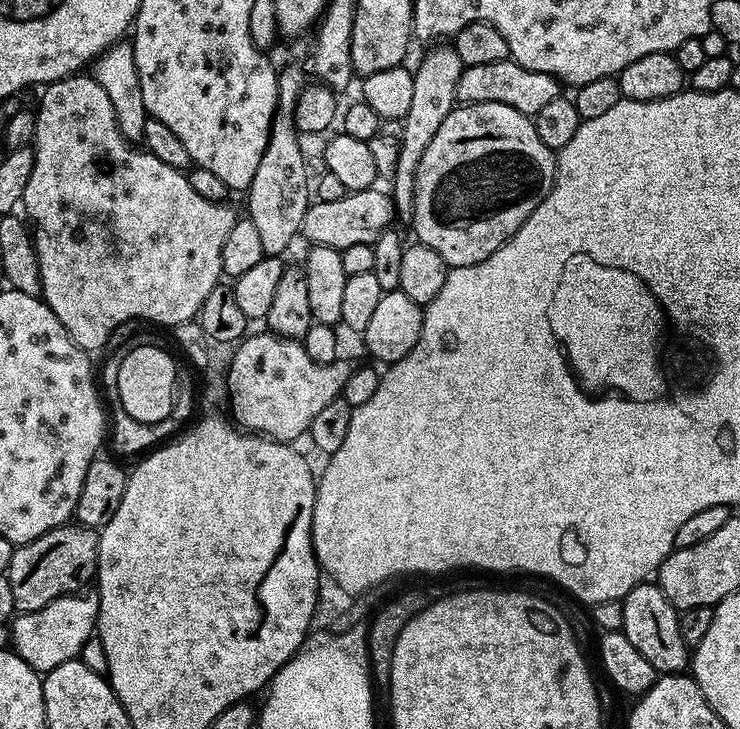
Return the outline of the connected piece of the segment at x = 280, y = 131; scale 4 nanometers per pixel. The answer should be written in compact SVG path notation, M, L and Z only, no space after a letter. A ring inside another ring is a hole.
M298 65L281 67L276 77L278 82L278 102L272 119L272 129L262 162L254 170L251 188L247 189L247 219L254 222L262 241L262 250L266 256L280 256L292 244L292 239L300 236L302 218L310 203L310 176L308 164L304 161L304 152L300 149L301 137L296 131L296 103L298 94L306 87L304 72Z

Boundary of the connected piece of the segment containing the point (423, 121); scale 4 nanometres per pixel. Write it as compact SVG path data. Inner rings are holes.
M436 42L420 60L420 65L414 68L414 95L410 102L410 110L406 110L400 128L400 149L396 152L396 169L392 172L392 188L390 195L396 208L396 215L404 222L411 221L416 197L416 175L418 162L422 162L422 154L426 154L426 146L434 142L434 134L438 134L442 122L446 122L452 109L457 107L456 91L462 78L465 65L458 58L458 50L448 42Z

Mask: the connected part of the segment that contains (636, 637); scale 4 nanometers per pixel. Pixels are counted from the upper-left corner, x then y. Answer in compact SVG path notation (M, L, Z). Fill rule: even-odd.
M645 582L634 586L622 601L622 630L638 654L650 662L660 674L680 674L689 667L690 650L682 642L680 612L668 601L659 583Z

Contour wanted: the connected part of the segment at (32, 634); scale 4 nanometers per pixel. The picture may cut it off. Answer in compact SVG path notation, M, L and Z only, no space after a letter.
M88 595L63 596L42 606L42 610L19 613L10 624L11 651L19 654L31 668L41 674L62 666L62 662L77 659L82 646L93 639L100 609L99 595Z

